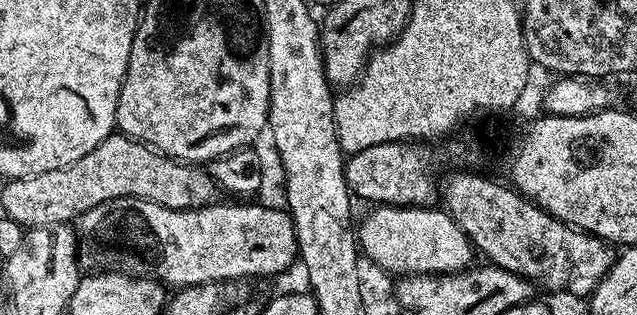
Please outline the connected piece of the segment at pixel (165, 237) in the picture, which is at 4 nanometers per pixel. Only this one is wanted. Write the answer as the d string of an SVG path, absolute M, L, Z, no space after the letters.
M118 199L96 205L78 219L78 258L85 272L123 271L148 277L172 289L203 283L244 281L247 275L280 275L298 259L296 230L287 210L263 207L256 201L212 201L207 206L179 211L144 199Z

